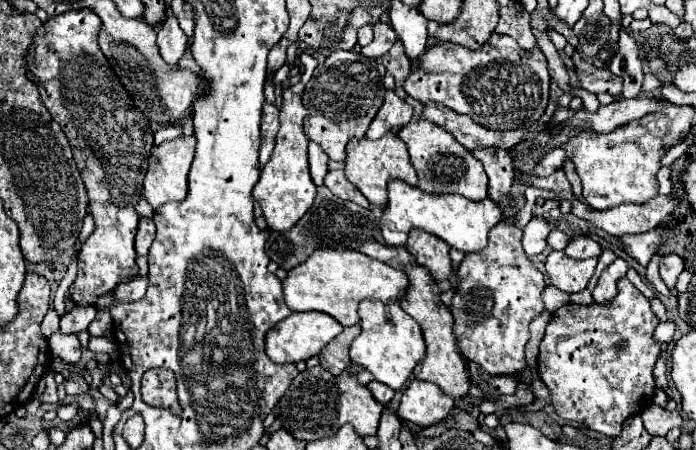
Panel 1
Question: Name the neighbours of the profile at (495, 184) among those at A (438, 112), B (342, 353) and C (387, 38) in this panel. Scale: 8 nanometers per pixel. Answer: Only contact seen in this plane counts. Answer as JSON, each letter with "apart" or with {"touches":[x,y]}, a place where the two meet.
{"A":{"touches":[491,146]},"B":"apart","C":"apart"}

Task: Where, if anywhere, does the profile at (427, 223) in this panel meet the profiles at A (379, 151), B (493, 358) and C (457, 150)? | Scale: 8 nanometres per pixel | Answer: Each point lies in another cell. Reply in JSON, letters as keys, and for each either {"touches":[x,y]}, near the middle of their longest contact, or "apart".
{"A":{"touches":[388,183]},"B":{"touches":[487,238]},"C":{"touches":[451,193]}}

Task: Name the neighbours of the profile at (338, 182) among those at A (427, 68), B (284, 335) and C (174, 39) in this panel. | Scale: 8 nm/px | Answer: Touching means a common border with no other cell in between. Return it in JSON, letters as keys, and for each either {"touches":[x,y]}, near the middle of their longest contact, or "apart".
{"A":"apart","B":"apart","C":"apart"}

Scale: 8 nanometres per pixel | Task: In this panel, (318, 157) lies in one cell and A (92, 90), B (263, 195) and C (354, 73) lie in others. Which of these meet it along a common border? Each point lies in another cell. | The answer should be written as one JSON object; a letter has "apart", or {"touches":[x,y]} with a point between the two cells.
{"A":"apart","B":{"touches":[308,166]},"C":{"touches":[321,148]}}

